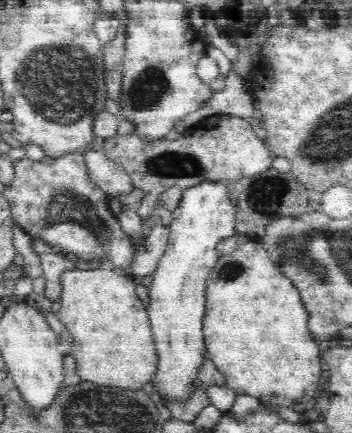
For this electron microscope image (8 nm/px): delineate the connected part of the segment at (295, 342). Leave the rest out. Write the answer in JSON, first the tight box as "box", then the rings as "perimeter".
{"box":[203,235,322,414],"perimeter":[[[238,235],[237,242],[238,246],[236,249],[230,254],[220,257],[214,269],[212,269],[210,275],[207,277],[205,291],[206,311],[203,319],[203,336],[205,337],[205,346],[207,347],[206,353],[208,354],[208,358],[218,368],[218,371],[225,377],[225,386],[237,392],[238,396],[256,396],[264,406],[288,408],[302,414],[314,405],[314,394],[316,393],[316,389],[318,389],[318,385],[320,385],[320,371],[322,371],[320,369],[320,349],[318,349],[318,343],[312,339],[312,335],[310,335],[310,331],[306,327],[309,313],[304,309],[305,304],[301,300],[301,293],[297,286],[270,260],[260,240]]]}

